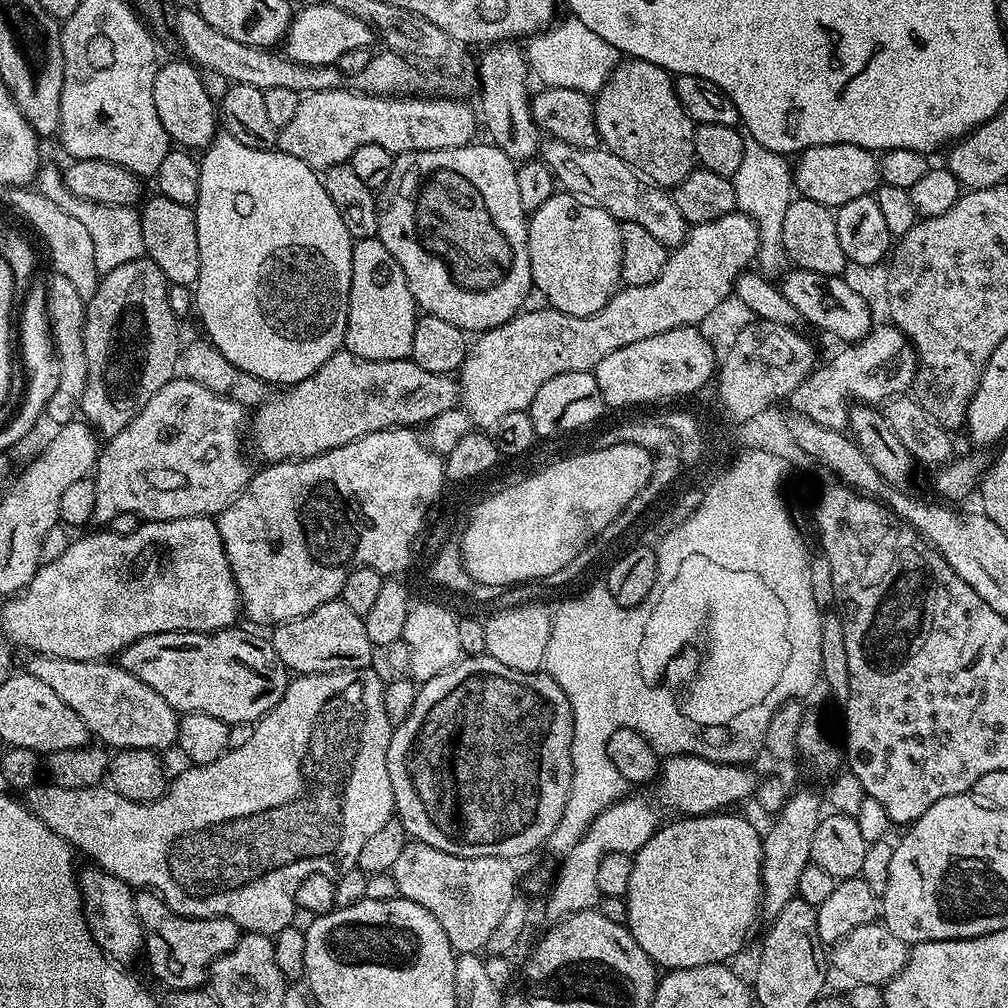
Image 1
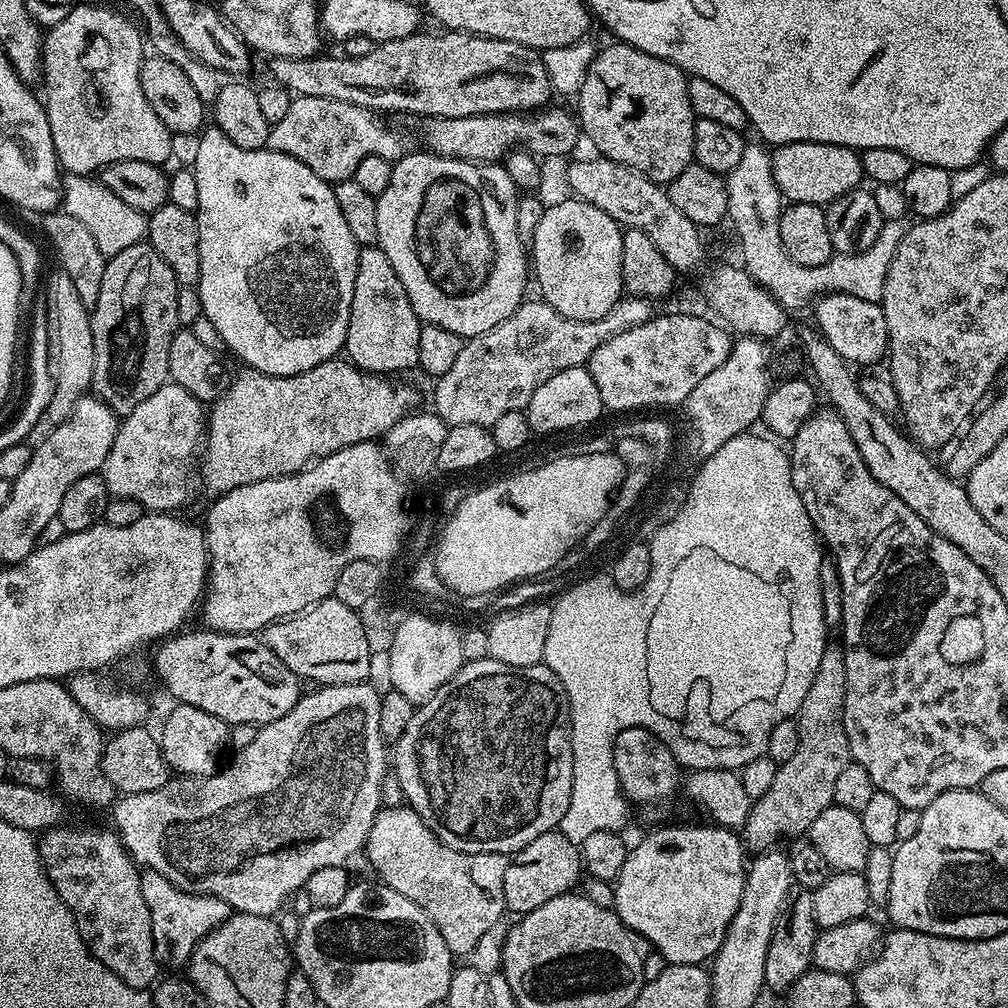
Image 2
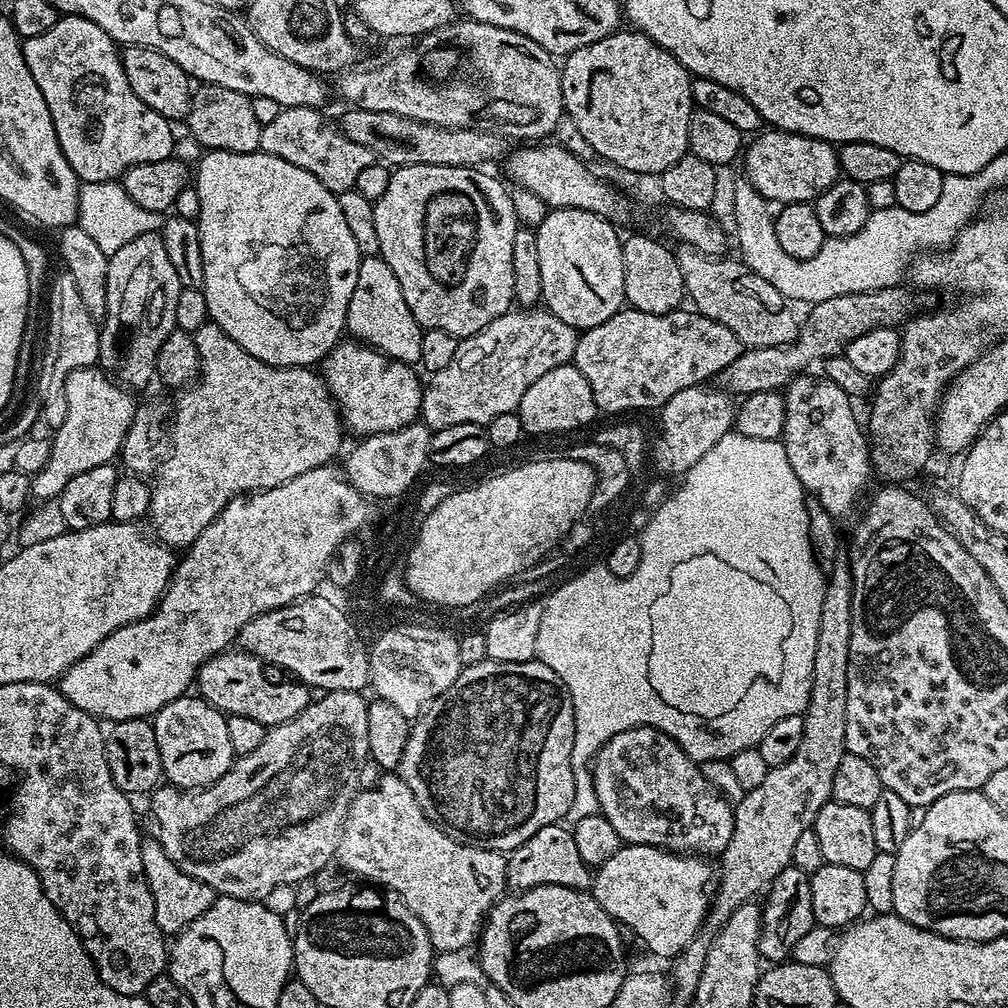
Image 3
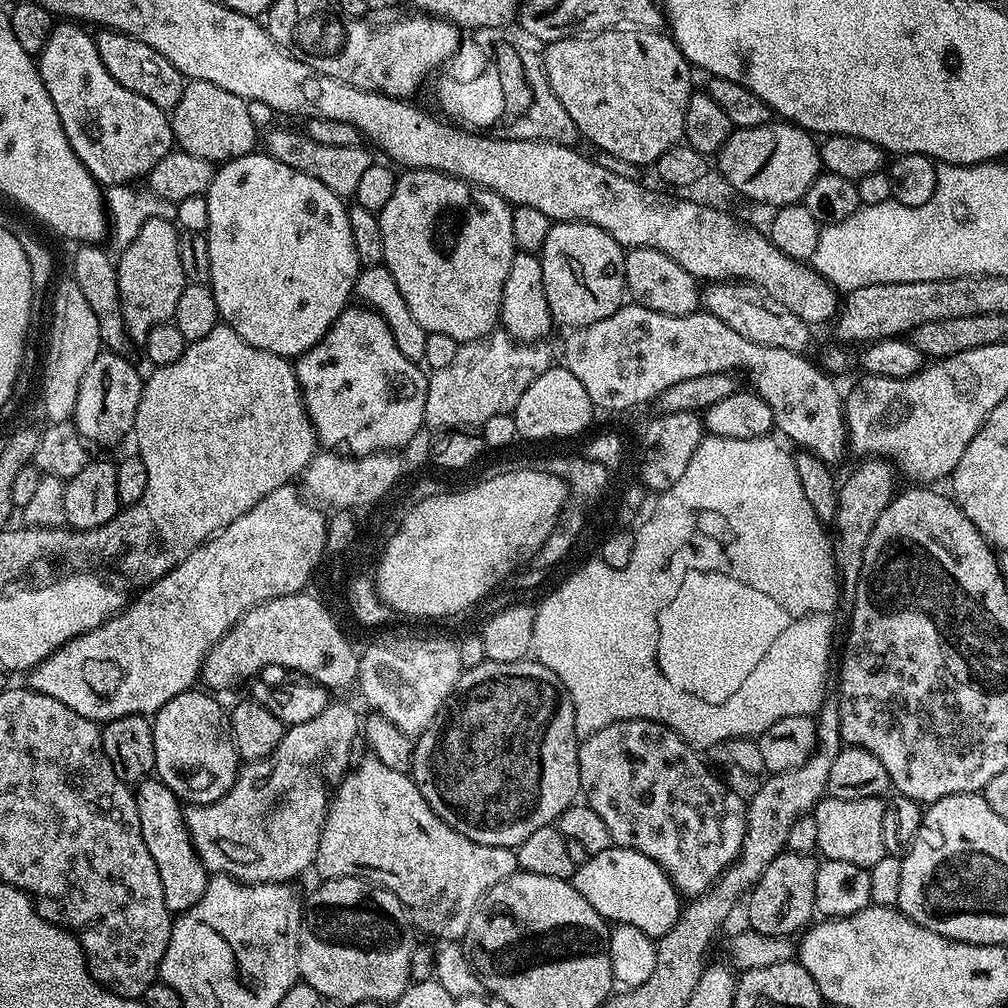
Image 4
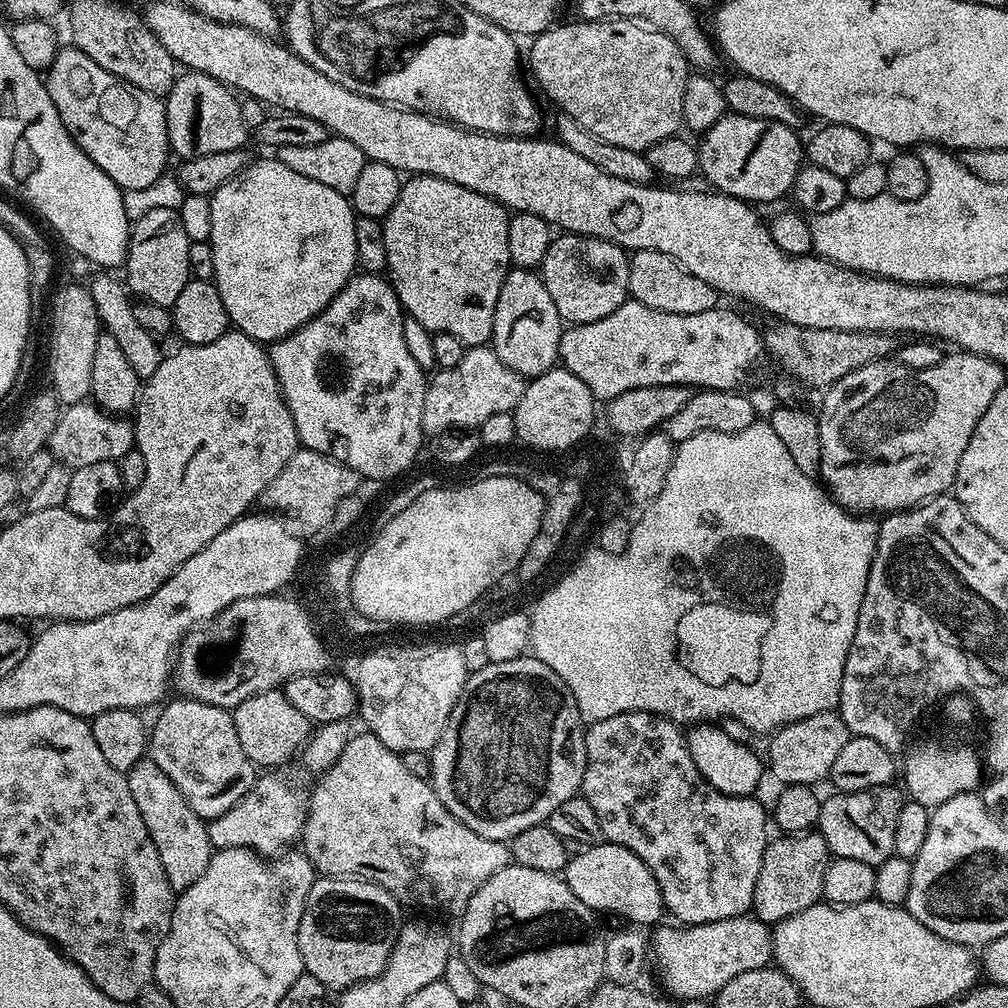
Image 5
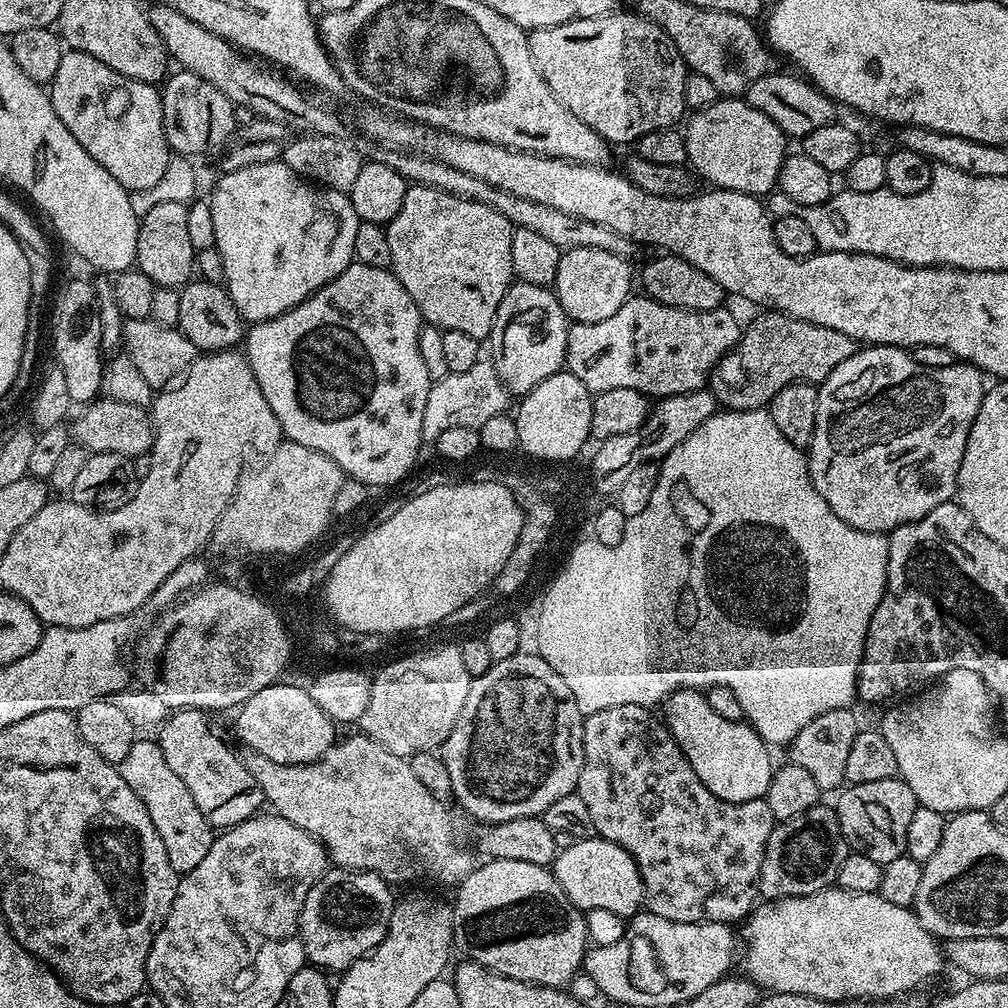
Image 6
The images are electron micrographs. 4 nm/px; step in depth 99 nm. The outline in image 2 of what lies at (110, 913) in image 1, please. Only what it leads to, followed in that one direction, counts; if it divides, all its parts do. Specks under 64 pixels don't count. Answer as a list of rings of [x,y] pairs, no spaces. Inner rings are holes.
[[[111,827],[49,828],[39,837],[40,861],[49,882],[72,911],[94,958],[131,988],[151,989],[158,979],[150,910],[142,898],[141,869]]]

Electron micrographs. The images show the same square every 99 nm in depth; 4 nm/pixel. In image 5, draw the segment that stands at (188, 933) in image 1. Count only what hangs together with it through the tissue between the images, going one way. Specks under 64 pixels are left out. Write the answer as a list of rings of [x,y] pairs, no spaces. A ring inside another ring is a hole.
[[[150,758],[139,760],[126,775],[130,794],[134,794],[138,814],[142,814],[142,822],[146,822],[146,830],[156,843],[158,858],[162,858],[162,870],[166,870],[173,893],[185,892],[194,886],[194,882],[198,882],[198,878],[202,878],[206,866],[210,866],[214,849],[208,837],[207,823],[194,814],[194,810],[190,810],[178,786],[174,786],[174,782],[170,782],[170,778],[162,774]]]

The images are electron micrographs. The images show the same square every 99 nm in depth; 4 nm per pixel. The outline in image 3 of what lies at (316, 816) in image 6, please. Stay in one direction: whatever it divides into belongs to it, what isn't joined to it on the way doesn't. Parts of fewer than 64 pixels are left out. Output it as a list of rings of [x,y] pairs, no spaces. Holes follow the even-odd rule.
[[[399,775],[381,776],[380,788],[365,787],[352,799],[335,859],[346,871],[399,894],[426,926],[436,952],[472,948],[488,911],[505,895],[507,855],[455,840],[426,818]]]

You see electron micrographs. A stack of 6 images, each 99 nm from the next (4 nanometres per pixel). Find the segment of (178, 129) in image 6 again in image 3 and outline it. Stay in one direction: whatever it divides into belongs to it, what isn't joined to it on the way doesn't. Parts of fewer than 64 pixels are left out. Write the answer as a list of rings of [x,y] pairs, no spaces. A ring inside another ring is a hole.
[[[206,84],[197,87],[192,94],[192,105],[186,117],[188,132],[201,144],[201,149],[217,152],[260,151],[260,126],[251,108],[252,97],[238,90],[226,90],[226,86]]]

